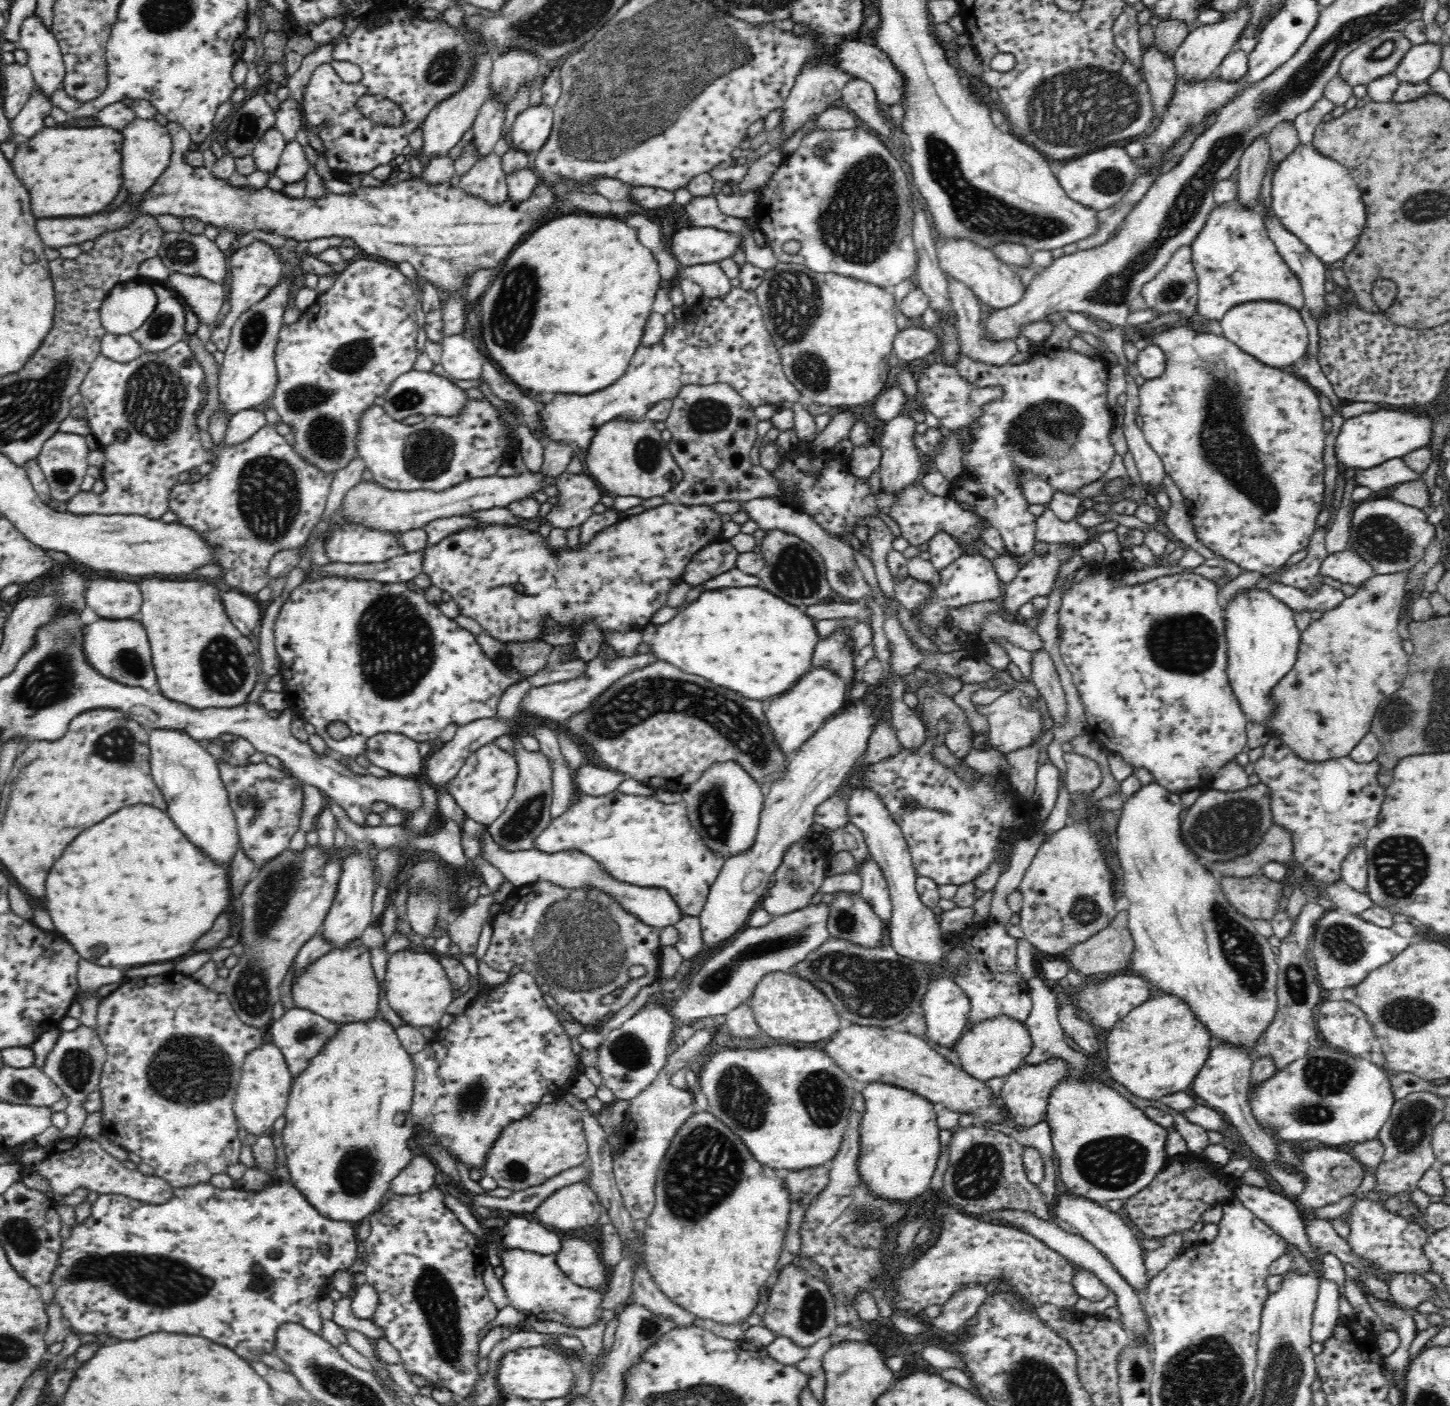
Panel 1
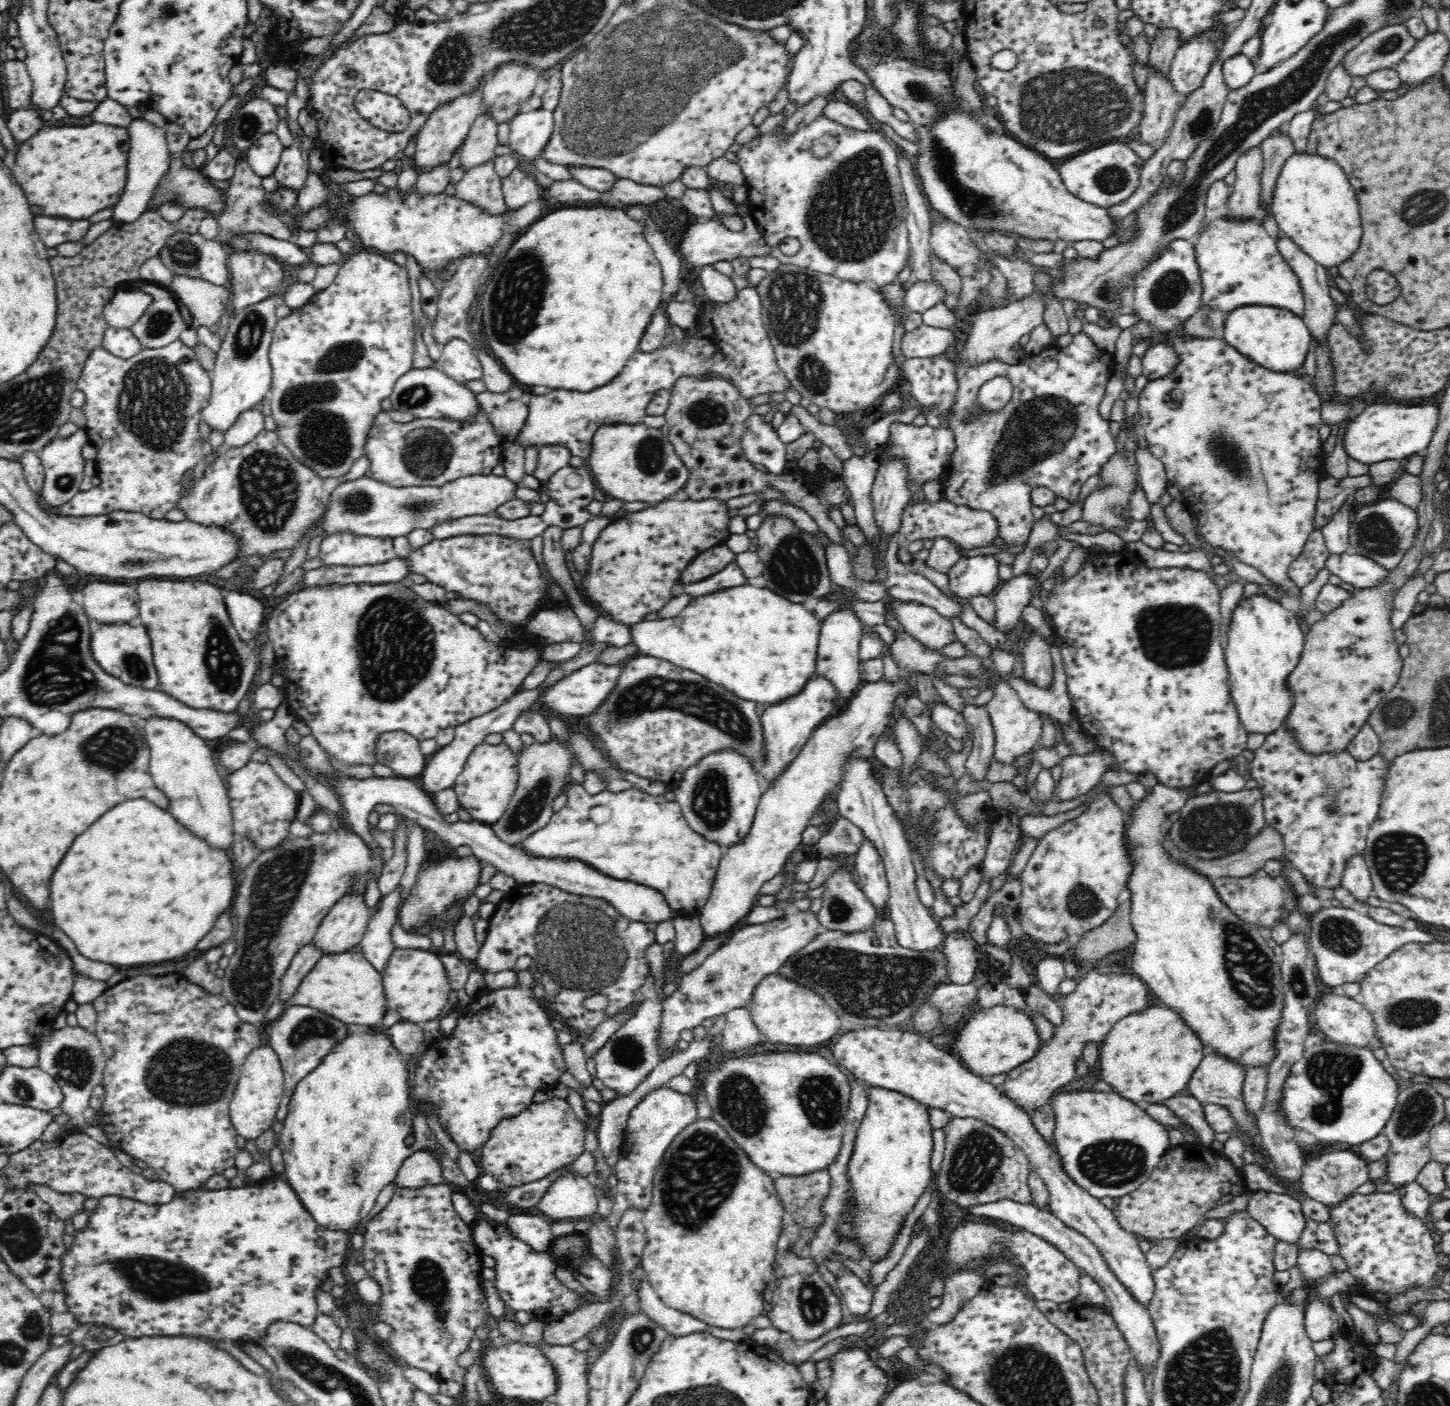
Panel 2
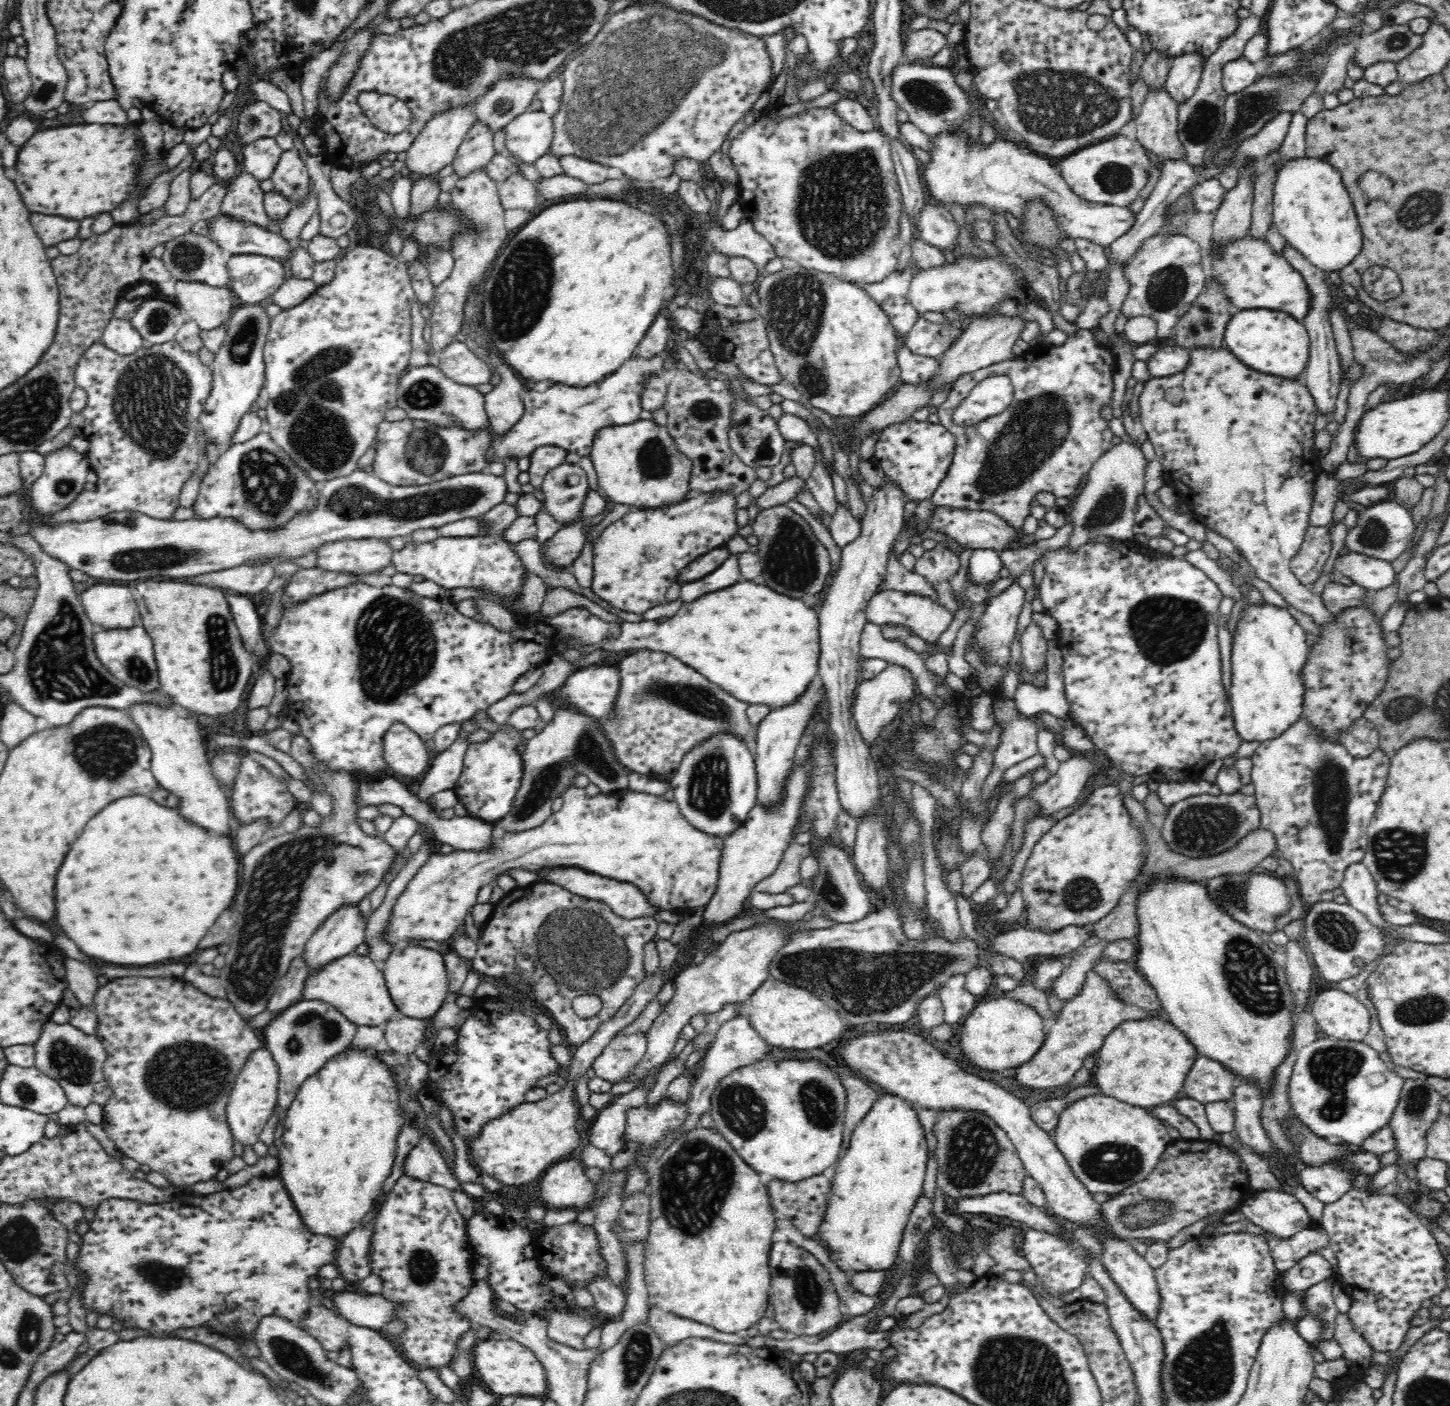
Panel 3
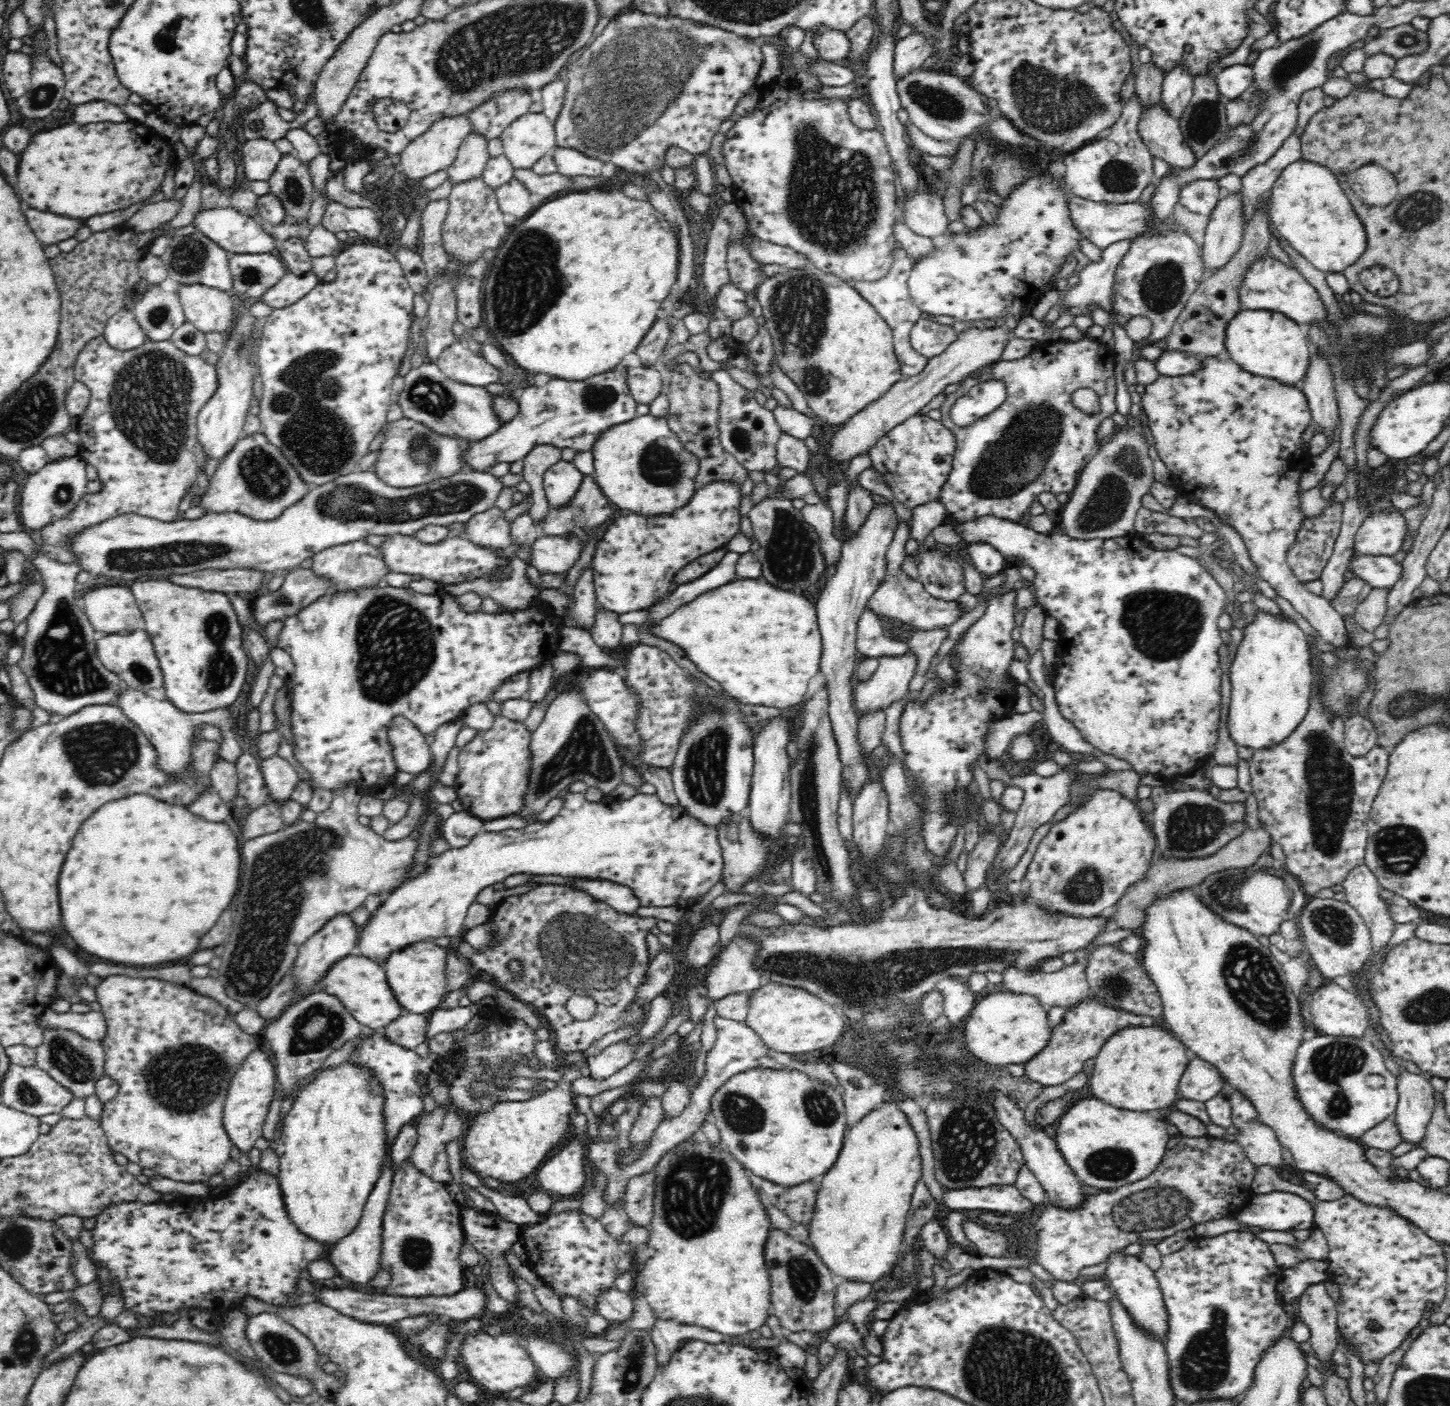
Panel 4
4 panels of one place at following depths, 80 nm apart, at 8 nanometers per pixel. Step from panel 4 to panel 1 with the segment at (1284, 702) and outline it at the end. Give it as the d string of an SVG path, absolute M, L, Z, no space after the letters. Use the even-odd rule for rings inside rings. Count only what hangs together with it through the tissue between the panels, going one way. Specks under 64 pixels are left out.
M1252 587L1230 601L1223 601L1227 638L1227 675L1233 695L1246 722L1268 727L1279 714L1272 690L1294 668L1301 632L1296 627L1296 612L1268 591Z

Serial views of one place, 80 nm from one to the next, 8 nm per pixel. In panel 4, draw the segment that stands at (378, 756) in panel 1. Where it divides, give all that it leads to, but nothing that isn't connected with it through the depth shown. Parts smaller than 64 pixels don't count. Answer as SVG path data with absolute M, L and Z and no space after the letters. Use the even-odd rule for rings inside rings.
M404 716L393 719L389 739L394 746L394 759L400 772L413 776L432 768L433 757L429 745L414 722Z

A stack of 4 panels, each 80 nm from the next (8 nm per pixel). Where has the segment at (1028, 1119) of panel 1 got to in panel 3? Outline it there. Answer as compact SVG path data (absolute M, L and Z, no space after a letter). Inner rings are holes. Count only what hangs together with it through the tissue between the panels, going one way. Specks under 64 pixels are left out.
M1088 972L1084 990L1076 998L1066 1000L1040 1050L1032 1060L1016 1067L1016 1073L1012 1079L1027 1090L1045 1090L1070 1083L1074 1074L1084 1066L1084 1060L1100 1050L1106 1037L1114 1028L1118 1028L1128 1020L1140 1021L1148 1018L1150 1018L1148 1012L1129 1004L1122 1004L1100 977L1096 977L1093 972Z

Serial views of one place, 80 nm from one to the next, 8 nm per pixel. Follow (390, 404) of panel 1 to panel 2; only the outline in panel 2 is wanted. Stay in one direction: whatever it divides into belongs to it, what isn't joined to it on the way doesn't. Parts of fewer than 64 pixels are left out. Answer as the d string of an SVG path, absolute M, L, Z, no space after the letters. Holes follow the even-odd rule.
M414 368L405 372L396 381L394 390L388 398L387 407L391 410L410 412L419 419L450 419L468 424L474 424L478 420L482 409L476 393L436 368Z

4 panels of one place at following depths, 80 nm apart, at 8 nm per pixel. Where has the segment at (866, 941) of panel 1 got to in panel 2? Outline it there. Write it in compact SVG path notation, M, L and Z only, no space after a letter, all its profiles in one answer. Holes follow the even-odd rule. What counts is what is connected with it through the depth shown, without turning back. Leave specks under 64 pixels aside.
M844 863L822 882L824 892L822 892L822 896L819 898L822 900L822 908L818 912L815 912L822 929L840 929L852 933L865 929L873 923L873 920L877 916L874 903L860 889L855 877L856 874L852 869L852 865Z

